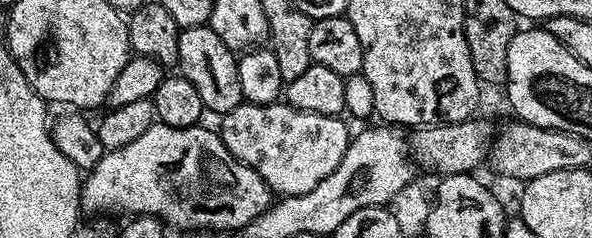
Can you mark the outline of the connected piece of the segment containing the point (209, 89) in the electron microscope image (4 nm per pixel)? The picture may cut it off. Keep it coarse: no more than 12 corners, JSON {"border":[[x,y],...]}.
{"border":[[209,25],[181,28],[177,70],[203,108],[239,107],[235,52]]}

